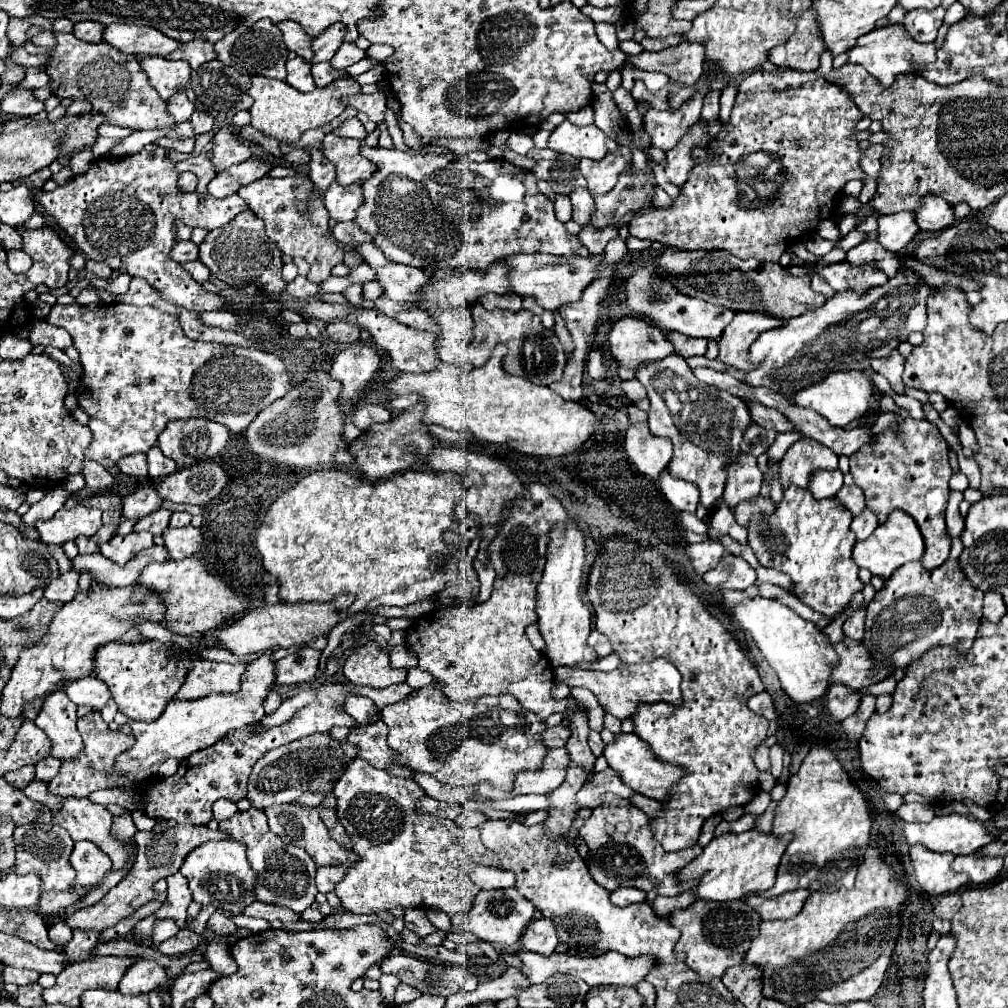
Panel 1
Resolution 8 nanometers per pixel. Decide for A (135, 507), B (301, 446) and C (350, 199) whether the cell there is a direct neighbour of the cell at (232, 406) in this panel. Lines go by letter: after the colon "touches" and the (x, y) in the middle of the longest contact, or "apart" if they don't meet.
A: apart
B: touches (266, 407)
C: apart

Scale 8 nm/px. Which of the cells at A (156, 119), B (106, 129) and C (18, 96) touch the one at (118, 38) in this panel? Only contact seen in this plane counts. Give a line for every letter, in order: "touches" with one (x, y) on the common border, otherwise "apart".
A: touches (119, 50)
B: apart
C: apart

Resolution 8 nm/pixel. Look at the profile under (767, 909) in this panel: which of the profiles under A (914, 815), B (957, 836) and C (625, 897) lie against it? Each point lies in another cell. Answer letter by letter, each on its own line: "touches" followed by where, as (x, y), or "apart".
A: apart
B: apart
C: apart

